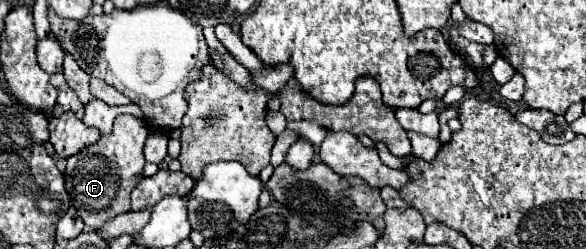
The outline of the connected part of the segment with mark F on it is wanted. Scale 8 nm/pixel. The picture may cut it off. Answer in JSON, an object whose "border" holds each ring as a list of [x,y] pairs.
{"border":[[[127,114],[117,116],[111,134],[101,136],[95,144],[91,144],[91,148],[83,148],[83,152],[77,152],[77,156],[67,158],[65,186],[71,204],[79,210],[79,216],[83,216],[87,228],[97,230],[109,218],[121,212],[129,212],[129,194],[143,176],[143,144],[147,136],[149,130],[143,120]]]}

